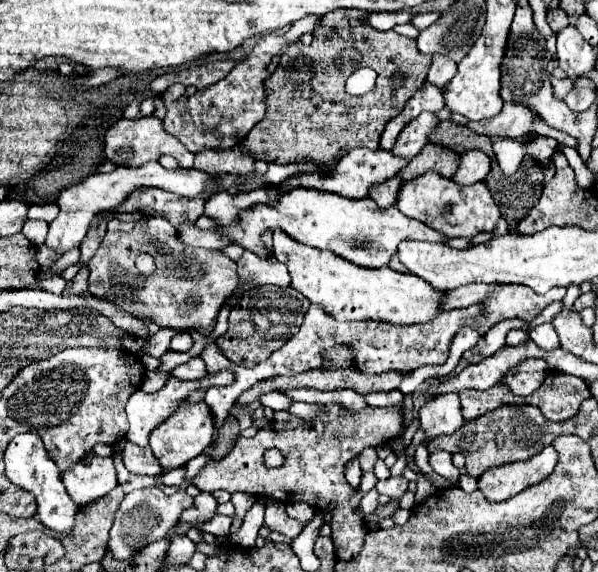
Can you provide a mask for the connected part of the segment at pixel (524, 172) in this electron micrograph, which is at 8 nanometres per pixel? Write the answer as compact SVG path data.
M529 156L523 158L519 170L515 172L515 176L507 178L499 172L495 158L491 158L493 170L489 172L487 178L483 178L485 186L489 188L489 192L493 194L493 200L497 202L501 216L511 224L511 222L519 222L521 218L525 218L529 214L529 210L535 206L535 202L539 200L541 194L541 184L543 184L543 168L541 164Z

